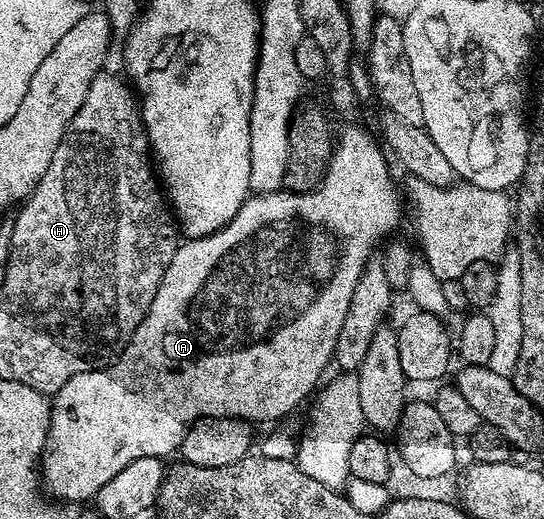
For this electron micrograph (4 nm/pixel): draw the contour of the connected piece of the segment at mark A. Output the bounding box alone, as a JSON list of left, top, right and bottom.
[40,125,402,502]

